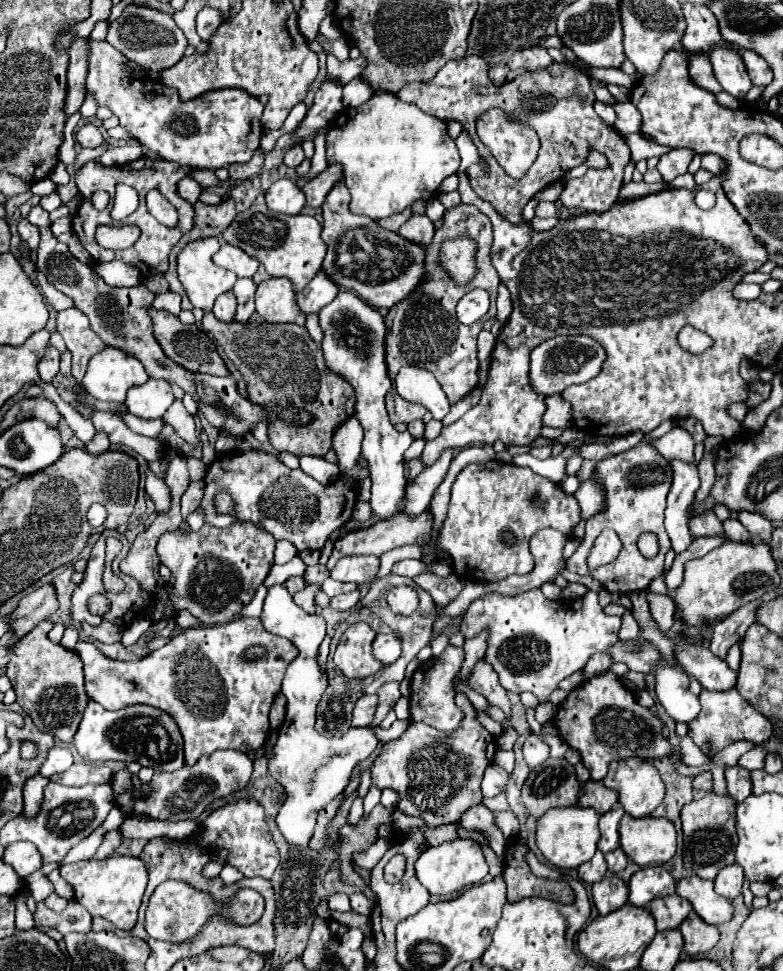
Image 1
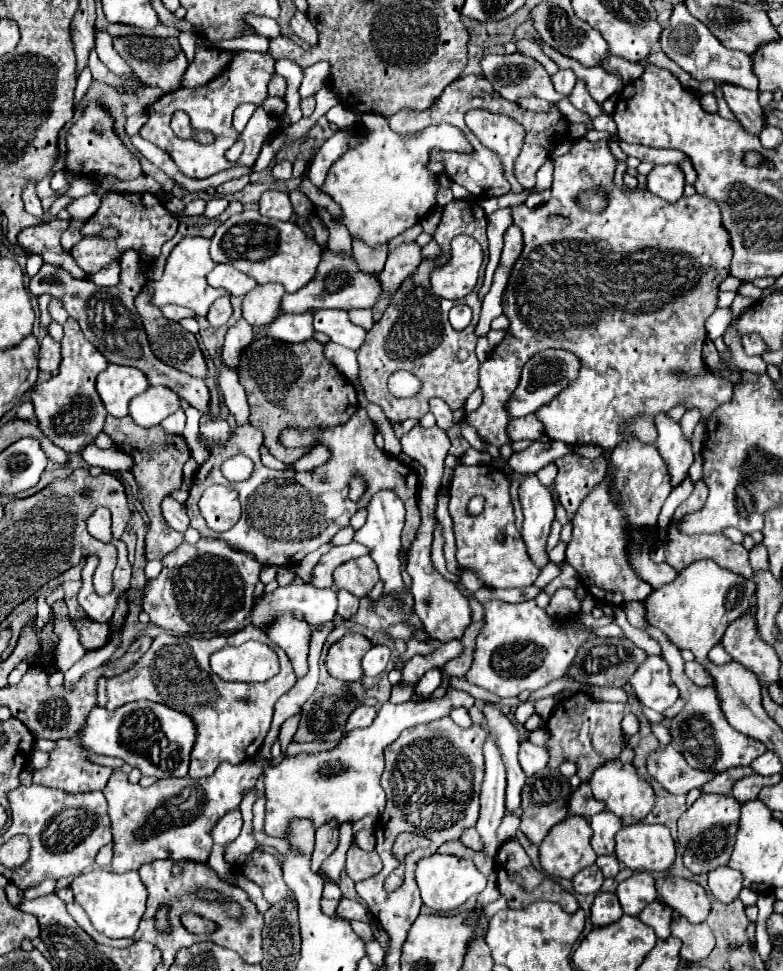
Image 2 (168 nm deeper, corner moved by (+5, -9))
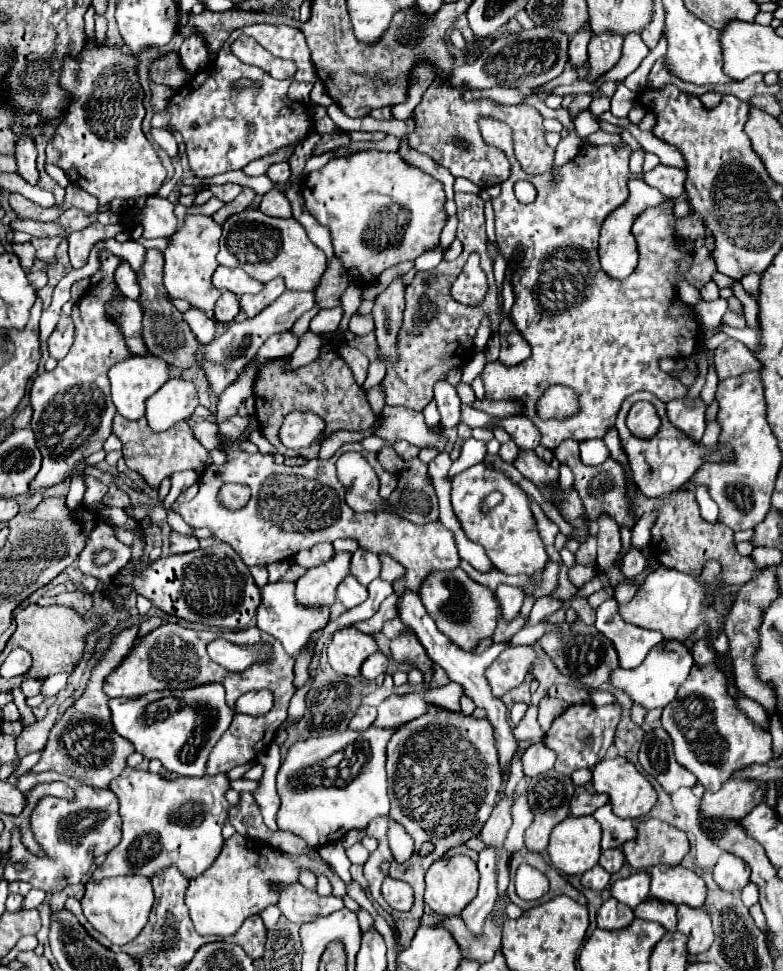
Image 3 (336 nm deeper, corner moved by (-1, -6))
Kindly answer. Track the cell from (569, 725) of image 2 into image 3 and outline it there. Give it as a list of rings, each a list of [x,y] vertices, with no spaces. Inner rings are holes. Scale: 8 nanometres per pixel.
[[[590,703],[570,705],[560,717],[554,719],[550,731],[544,737],[544,745],[558,755],[554,769],[558,773],[572,775],[576,769],[582,767],[592,769],[598,761],[602,761],[606,749],[614,743],[614,731],[618,727],[620,715],[622,715],[620,703],[610,703],[604,707],[594,707]]]

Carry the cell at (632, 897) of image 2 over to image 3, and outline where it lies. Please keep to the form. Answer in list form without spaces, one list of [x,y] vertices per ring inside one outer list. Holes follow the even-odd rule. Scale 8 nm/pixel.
[[[638,871],[626,879],[618,879],[612,885],[612,897],[620,903],[636,909],[650,895],[650,875],[646,871]]]

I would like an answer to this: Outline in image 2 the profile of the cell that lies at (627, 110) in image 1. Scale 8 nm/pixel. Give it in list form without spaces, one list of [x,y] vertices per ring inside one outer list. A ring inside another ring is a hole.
[[[520,52],[514,54],[488,54],[480,60],[480,68],[482,68],[482,76],[492,84],[494,92],[498,92],[502,98],[510,100],[510,102],[518,102],[524,96],[536,96],[536,98],[544,98],[548,102],[558,102],[566,96],[558,94],[550,82],[550,76],[544,68],[538,66],[538,62],[530,56],[524,56]]]

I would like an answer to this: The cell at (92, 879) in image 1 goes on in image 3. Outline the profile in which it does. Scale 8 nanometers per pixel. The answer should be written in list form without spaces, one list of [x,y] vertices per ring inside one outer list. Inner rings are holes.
[[[126,875],[126,877],[112,877],[106,881],[86,881],[86,893],[82,897],[82,911],[86,919],[106,935],[114,945],[130,943],[138,937],[140,929],[148,923],[148,915],[154,903],[154,893],[148,877],[142,875]]]

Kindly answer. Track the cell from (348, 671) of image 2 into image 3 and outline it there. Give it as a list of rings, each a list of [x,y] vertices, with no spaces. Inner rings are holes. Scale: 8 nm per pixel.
[[[352,627],[336,631],[328,645],[328,661],[336,673],[360,675],[362,663],[378,649],[376,641]]]

